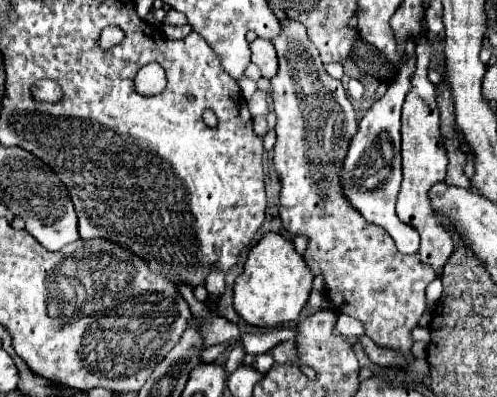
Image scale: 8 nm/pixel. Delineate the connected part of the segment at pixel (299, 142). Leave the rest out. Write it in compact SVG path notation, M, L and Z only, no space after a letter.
M282 17L280 25L280 35L272 39L278 53L278 71L271 79L270 96L276 113L278 141L274 147L274 167L282 179L280 217L284 229L292 235L302 235L308 239L308 251L304 255L304 261L312 267L314 273L324 275L326 297L332 303L334 311L338 311L340 307L340 313L346 311L346 315L360 319L366 327L366 335L380 347L400 349L412 365L412 369L406 373L422 381L422 375L428 373L428 363L412 357L410 349L414 341L410 337L410 331L418 327L418 319L426 311L424 291L428 283L436 279L436 275L434 271L430 271L430 267L420 263L418 253L402 255L396 249L394 239L382 227L366 223L366 219L362 219L358 211L352 211L346 199L342 199L342 191L338 191L338 167L342 165L346 147L350 145L350 135L354 135L358 127L356 111L348 101L342 83L338 79L332 79L324 71L318 49L310 43L306 35L306 27L300 21L288 17Z

